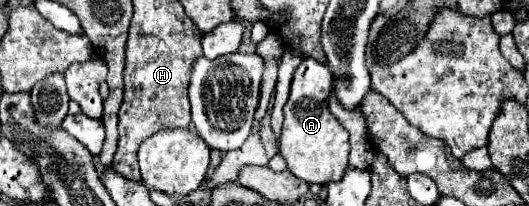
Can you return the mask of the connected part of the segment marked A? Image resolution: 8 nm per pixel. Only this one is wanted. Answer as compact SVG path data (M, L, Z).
M305 59L291 81L291 95L285 103L285 123L279 139L281 155L287 161L287 169L307 183L331 183L341 179L347 169L349 159L349 133L347 129L329 113L327 97L331 93L331 71L315 63L315 59Z

